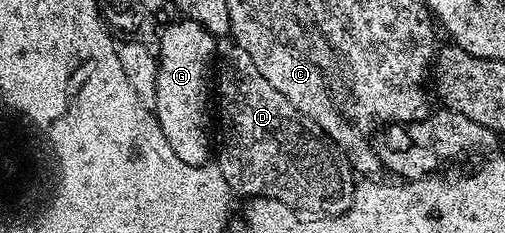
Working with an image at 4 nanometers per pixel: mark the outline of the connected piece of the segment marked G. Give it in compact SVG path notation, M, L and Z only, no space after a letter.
M184 18L178 21L178 24L176 22L166 24L159 33L157 48L155 44L157 57L155 115L163 130L163 138L167 138L171 150L175 150L175 154L183 158L185 164L204 164L211 156L211 148L209 152L211 61L218 51L219 44L199 22Z

